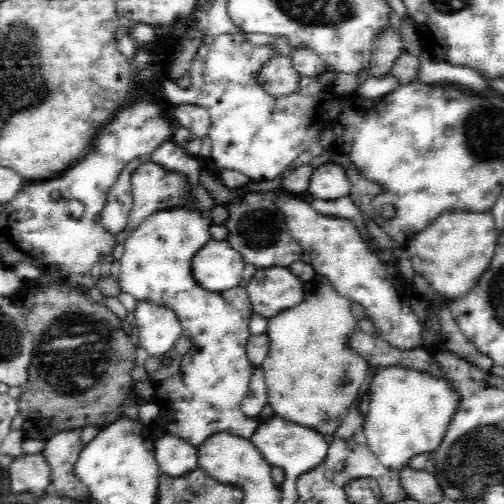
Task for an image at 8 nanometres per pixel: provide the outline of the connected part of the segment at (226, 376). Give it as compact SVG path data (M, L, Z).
M167 141L166 144L160 144L148 159L166 170L180 172L186 176L188 185L192 187L192 197L196 197L196 208L178 206L174 210L166 208L147 216L126 238L125 249L119 259L121 292L132 294L137 301L170 307L181 324L181 335L192 341L190 350L181 360L177 376L168 377L165 381L157 383L156 396L153 400L159 406L160 415L156 418L155 427L161 427L167 434L181 438L195 447L220 432L228 432L250 440L257 431L258 419L251 420L240 410L241 402L249 389L250 378L256 369L246 355L246 344L251 335L249 318L253 315L248 293L239 286L222 292L210 292L198 284L192 275L194 254L204 247L208 240L213 239L208 230L214 224L212 210L217 205L198 179L200 171L203 170L198 158L188 154L184 148L173 141Z

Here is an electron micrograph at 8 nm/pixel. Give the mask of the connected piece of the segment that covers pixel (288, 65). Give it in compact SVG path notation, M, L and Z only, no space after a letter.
M278 50L264 68L255 74L255 79L274 98L288 96L300 90L300 74L294 70L291 58L282 55Z

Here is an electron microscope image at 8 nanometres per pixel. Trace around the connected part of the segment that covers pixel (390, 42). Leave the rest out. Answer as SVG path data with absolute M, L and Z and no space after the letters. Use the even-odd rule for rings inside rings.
M390 26L385 34L373 44L372 57L369 63L370 77L386 76L392 73L392 66L396 58L405 52L404 43L394 27Z

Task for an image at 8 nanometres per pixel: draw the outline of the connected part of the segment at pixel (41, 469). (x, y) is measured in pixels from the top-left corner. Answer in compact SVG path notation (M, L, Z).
M42 453L14 457L9 472L11 493L30 493L42 498L51 491L51 469Z

